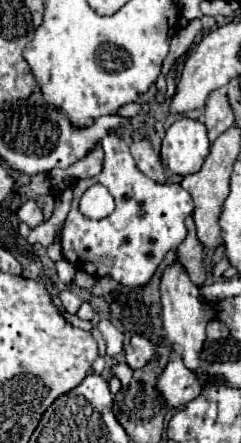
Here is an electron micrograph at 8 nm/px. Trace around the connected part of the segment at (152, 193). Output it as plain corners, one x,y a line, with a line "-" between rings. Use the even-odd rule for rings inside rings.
116,133
102,139
104,147
104,169
94,179
82,179
74,187
72,209
62,229
62,253
78,269
96,277
110,275
126,287
146,285
154,275
158,263
168,251
178,249
186,237
186,217
194,205
190,193
180,185
160,185
142,175
130,155
128,143
-
94,183
104,185
116,199
116,209
104,219
88,219
80,213
78,201
88,187

